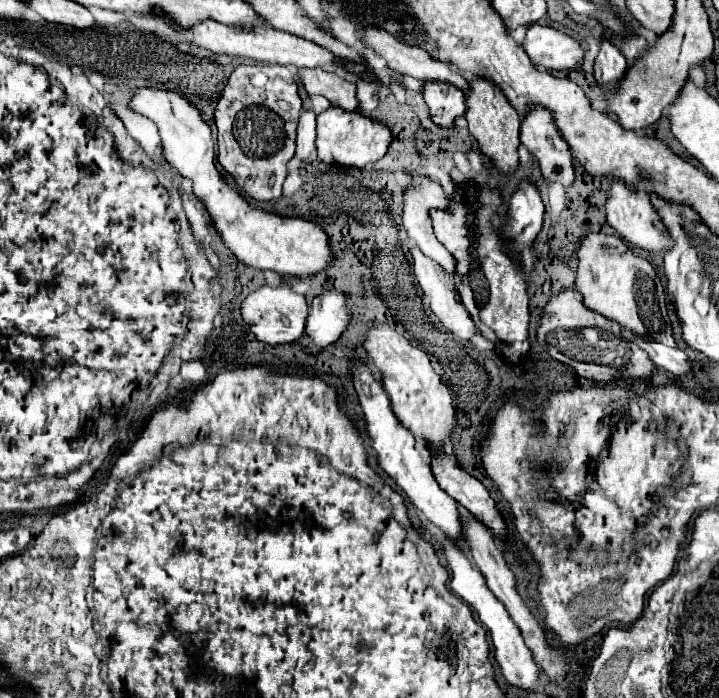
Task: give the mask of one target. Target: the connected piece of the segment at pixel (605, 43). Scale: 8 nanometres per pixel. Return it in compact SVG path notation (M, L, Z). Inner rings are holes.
M601 38L599 54L595 58L597 82L599 84L611 84L623 74L625 68L627 68L627 62L625 62L625 56L619 52L619 48L609 38Z

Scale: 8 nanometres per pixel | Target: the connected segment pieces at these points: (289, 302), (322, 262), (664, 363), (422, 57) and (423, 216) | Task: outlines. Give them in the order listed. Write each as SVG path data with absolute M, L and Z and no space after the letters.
M281 284L279 288L261 286L253 294L249 294L241 306L241 316L245 324L251 328L251 332L255 334L255 338L271 346L299 340L305 330L307 314L309 314L309 306L305 302L305 296L295 294L287 284Z
M139 88L127 108L135 114L151 118L157 124L163 144L163 158L177 170L179 176L193 182L195 196L205 204L209 218L221 234L225 246L241 262L259 270L273 270L281 276L307 276L321 272L327 264L331 264L333 256L323 228L303 218L287 218L251 206L239 192L223 182L219 170L215 168L211 128L203 120L197 106L183 94L161 88Z
M629 334L629 340L635 342L641 350L645 350L651 358L651 362L675 376L683 376L683 374L689 374L691 372L691 364L687 360L687 354L679 348L669 348L669 346L663 346L655 340L651 340L649 336L635 336L635 334Z
M363 28L363 30L365 30L365 44L371 46L375 52L379 52L393 70L407 76L415 76L419 80L443 80L461 88L463 92L469 92L465 76L451 72L447 64L433 60L427 52L423 52L423 48L401 44L395 36L379 28Z
M411 176L409 184L405 186L403 196L405 196L405 200L403 200L403 228L407 230L409 238L413 240L413 244L417 244L421 248L421 252L425 256L429 256L431 260L435 260L437 264L447 268L447 272L453 274L455 272L455 260L443 248L443 244L439 244L439 240L435 238L435 232L431 228L431 218L429 218L429 208L447 208L447 196L445 196L443 188L427 176Z

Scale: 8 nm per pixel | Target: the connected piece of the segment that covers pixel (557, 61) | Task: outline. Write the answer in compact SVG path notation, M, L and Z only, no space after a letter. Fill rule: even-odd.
M531 24L523 40L523 48L535 64L549 70L583 70L583 46L573 36L555 28Z

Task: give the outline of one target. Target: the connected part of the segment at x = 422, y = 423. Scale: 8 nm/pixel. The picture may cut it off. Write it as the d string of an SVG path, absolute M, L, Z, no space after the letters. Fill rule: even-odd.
M389 324L373 326L367 332L363 348L371 356L375 368L381 370L385 390L393 404L393 412L397 414L401 424L421 440L429 440L435 450L451 450L449 434L455 426L455 404L441 376L433 372L429 356Z

